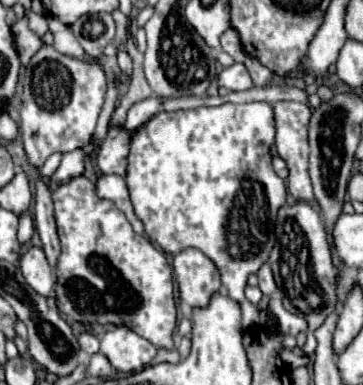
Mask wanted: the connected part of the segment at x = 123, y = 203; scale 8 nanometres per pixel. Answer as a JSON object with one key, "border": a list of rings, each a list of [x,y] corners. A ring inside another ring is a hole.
{"border":[[[102,174],[96,182],[96,190],[98,190],[98,196],[100,198],[106,198],[106,200],[112,200],[128,218],[128,222],[132,224],[134,232],[136,234],[144,234],[144,224],[136,218],[134,214],[134,208],[132,208],[132,202],[128,198],[128,190],[126,190],[126,182],[122,176],[118,174]]]}

